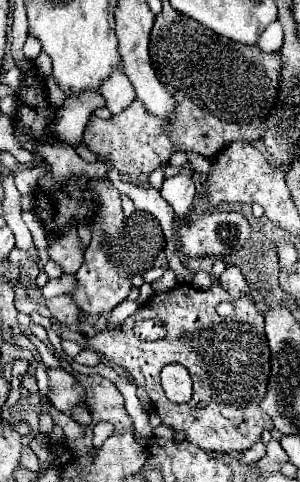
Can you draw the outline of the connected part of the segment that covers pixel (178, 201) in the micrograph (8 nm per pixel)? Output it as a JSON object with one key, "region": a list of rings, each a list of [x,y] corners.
{"region":[[[176,174],[172,178],[166,178],[160,194],[174,208],[174,214],[178,218],[186,218],[194,202],[192,174]]]}

